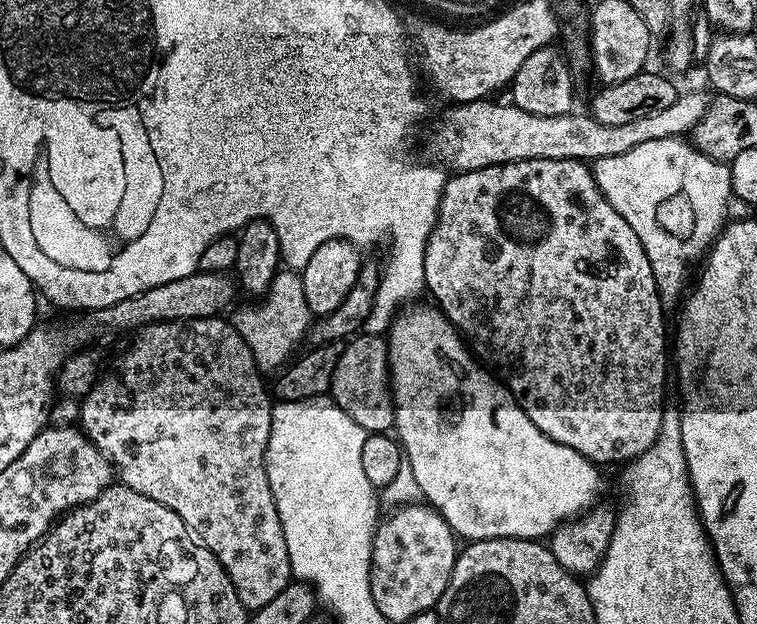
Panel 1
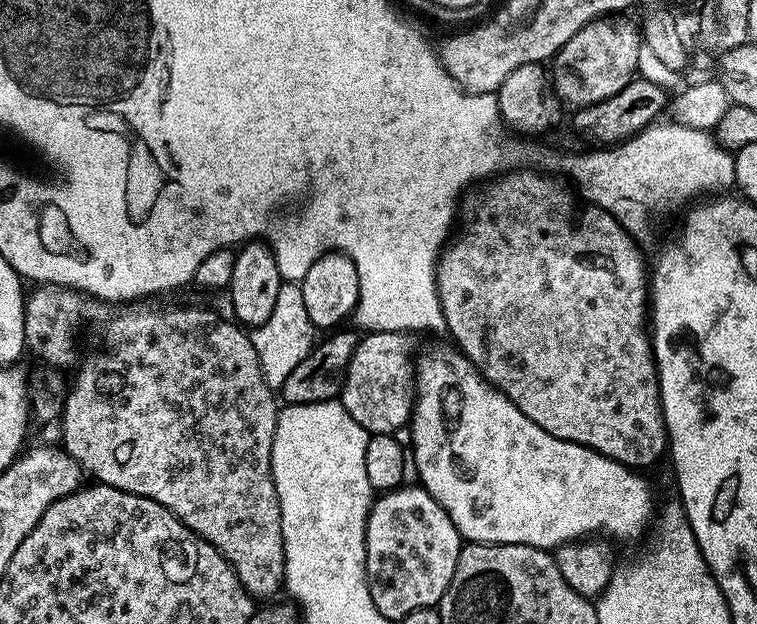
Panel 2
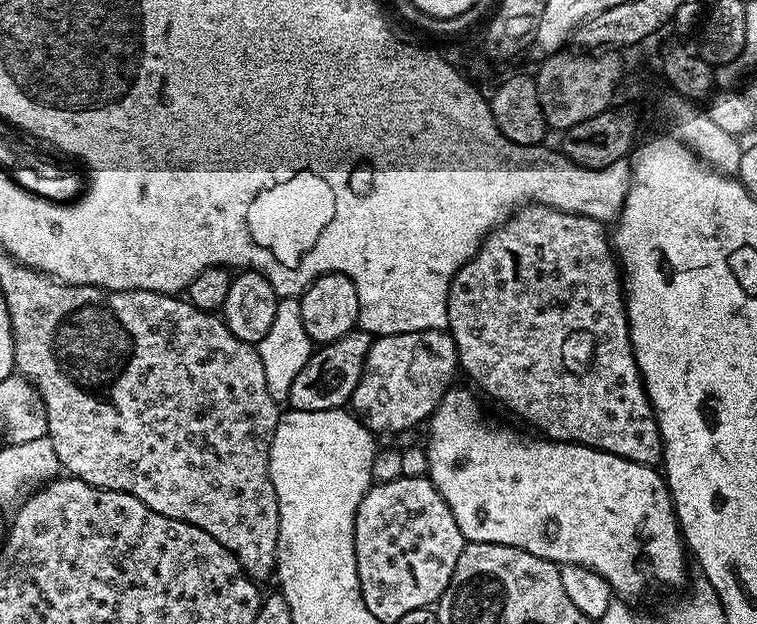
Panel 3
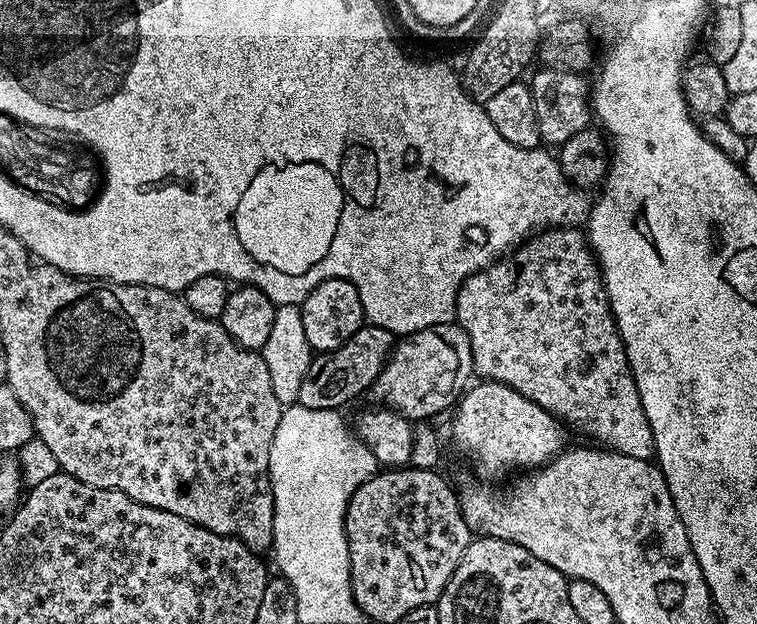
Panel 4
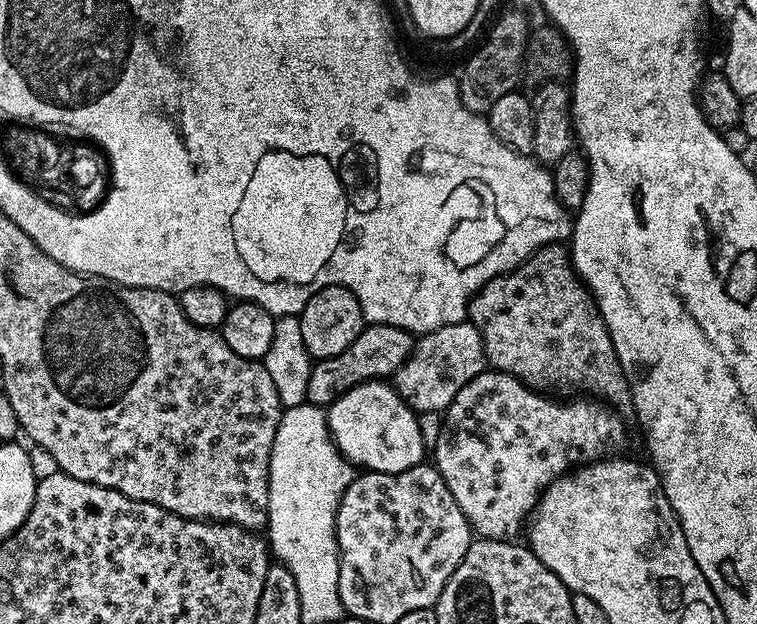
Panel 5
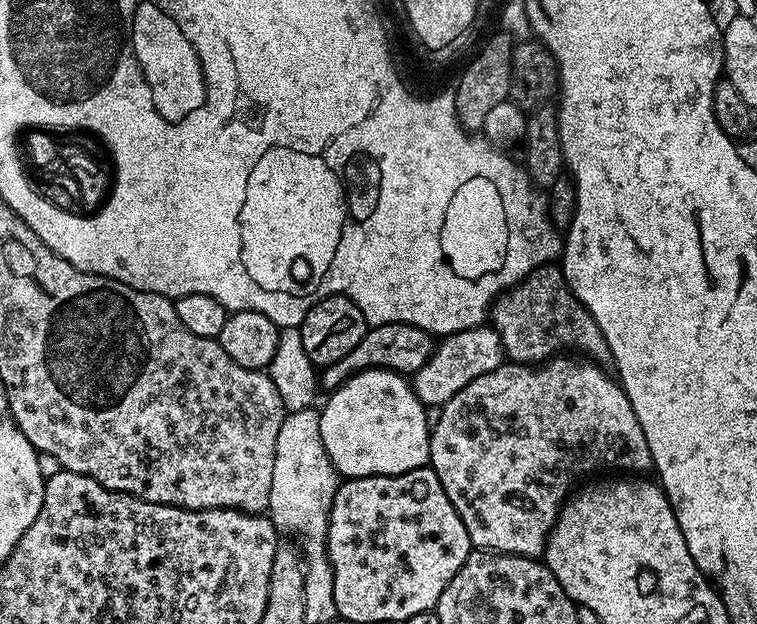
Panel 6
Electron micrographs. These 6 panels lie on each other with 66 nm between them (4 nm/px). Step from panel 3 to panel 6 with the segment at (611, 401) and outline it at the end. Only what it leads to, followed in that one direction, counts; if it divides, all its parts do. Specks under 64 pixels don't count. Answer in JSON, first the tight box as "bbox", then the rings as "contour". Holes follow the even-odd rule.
{"bbox":[490,262,612,366],"contour":[[[552,262],[535,268],[524,280],[501,292],[490,309],[490,324],[502,342],[505,357],[517,364],[535,366],[561,354],[579,354],[593,362],[612,359],[598,322],[568,289],[563,271]]]}

